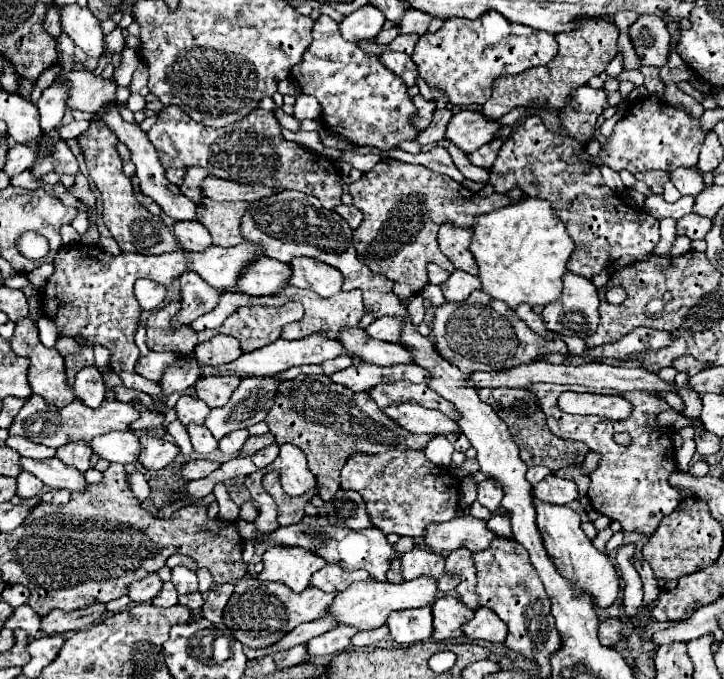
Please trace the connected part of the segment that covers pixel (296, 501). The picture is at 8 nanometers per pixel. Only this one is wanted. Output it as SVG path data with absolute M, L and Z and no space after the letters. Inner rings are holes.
M274 472L267 473L265 479L271 480L272 497L278 505L278 523L280 525L290 525L298 523L304 517L304 505L314 497L314 493L304 493L300 497L288 497L279 482L279 475Z

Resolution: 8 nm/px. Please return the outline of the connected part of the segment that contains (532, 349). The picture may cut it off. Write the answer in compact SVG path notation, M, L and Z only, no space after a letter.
M474 291L466 301L444 303L436 307L434 315L434 337L438 353L462 373L512 369L526 363L536 363L550 353L568 355L562 339L544 339L536 335L504 301L492 299L484 291Z

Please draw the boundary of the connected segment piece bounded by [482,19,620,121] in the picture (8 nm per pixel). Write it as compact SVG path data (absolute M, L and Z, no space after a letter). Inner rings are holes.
M584 19L578 29L572 29L568 33L558 33L558 55L546 65L546 67L532 67L518 75L502 75L492 85L492 97L482 105L482 113L498 121L502 115L510 113L516 107L526 107L534 99L548 101L550 111L562 109L568 99L570 91L576 87L586 85L586 81L594 75L600 75L606 65L616 57L616 41L618 41L620 29L612 21L604 19Z

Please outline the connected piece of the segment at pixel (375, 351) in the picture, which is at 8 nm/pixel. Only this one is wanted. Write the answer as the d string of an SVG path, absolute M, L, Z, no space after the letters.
M346 327L338 335L340 343L344 343L344 349L348 355L358 355L364 363L388 367L398 363L412 363L412 353L402 347L400 343L384 343L378 339L372 339L364 329L350 329Z

